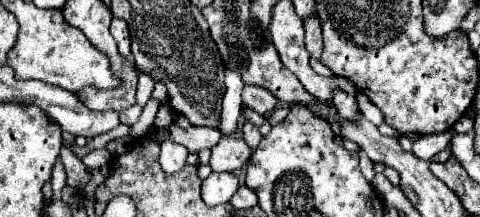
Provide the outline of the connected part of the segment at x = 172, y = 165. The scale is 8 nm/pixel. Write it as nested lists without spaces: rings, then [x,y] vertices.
[[[176,142],[162,144],[160,164],[162,164],[162,170],[166,170],[168,174],[178,172],[186,164],[186,158],[188,158],[188,150],[182,144],[176,144]]]

